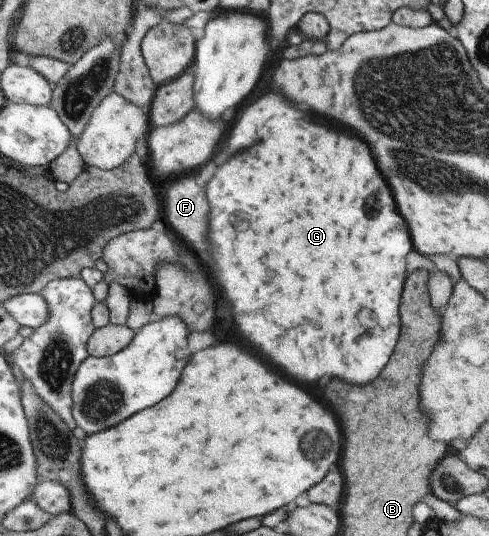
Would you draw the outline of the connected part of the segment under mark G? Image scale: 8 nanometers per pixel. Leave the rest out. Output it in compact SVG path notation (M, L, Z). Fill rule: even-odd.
M270 90L270 92L262 94L258 100L252 100L246 106L246 110L240 114L238 122L234 124L230 140L228 140L230 150L240 152L240 150L254 146L256 142L262 146L260 158L270 168L270 180L268 180L270 196L264 200L240 200L236 204L212 204L210 240L214 242L216 270L218 270L220 286L224 288L230 302L234 304L236 320L238 320L238 326L242 328L244 336L252 342L252 346L256 346L262 354L266 354L276 366L286 370L286 374L290 374L292 378L306 382L306 384L316 384L324 376L334 376L334 378L344 378L352 384L368 386L370 382L374 382L381 376L401 341L402 296L405 294L408 254L414 249L413 238L408 222L398 210L388 182L384 180L382 172L378 170L378 164L372 156L370 146L364 140L360 140L356 134L342 134L342 132L338 132L334 128L326 128L326 126L322 126L320 136L312 136L312 134L308 134L308 128L302 126L304 122L312 122L312 118L306 112L298 110L290 100L286 100L286 96L282 92Z

